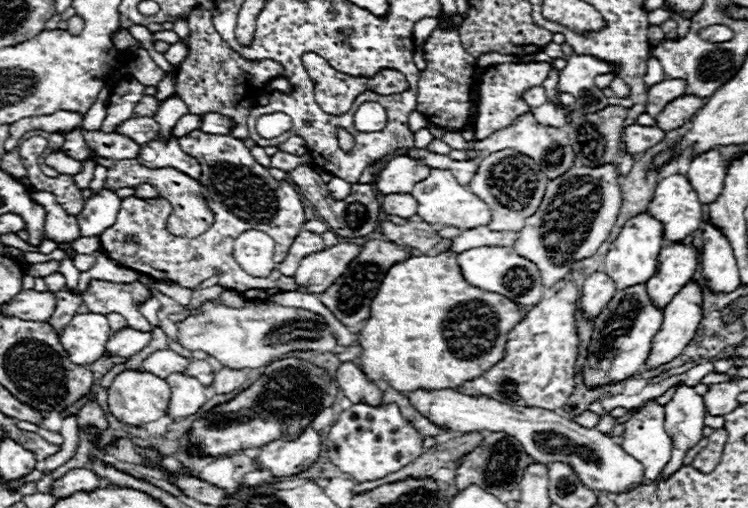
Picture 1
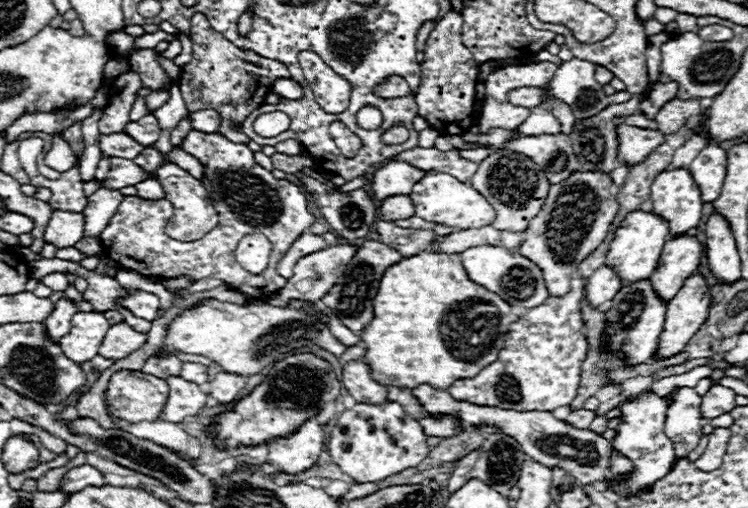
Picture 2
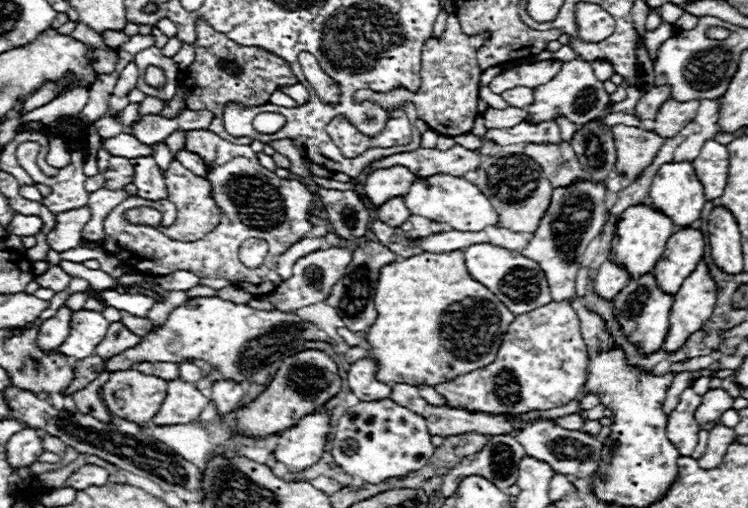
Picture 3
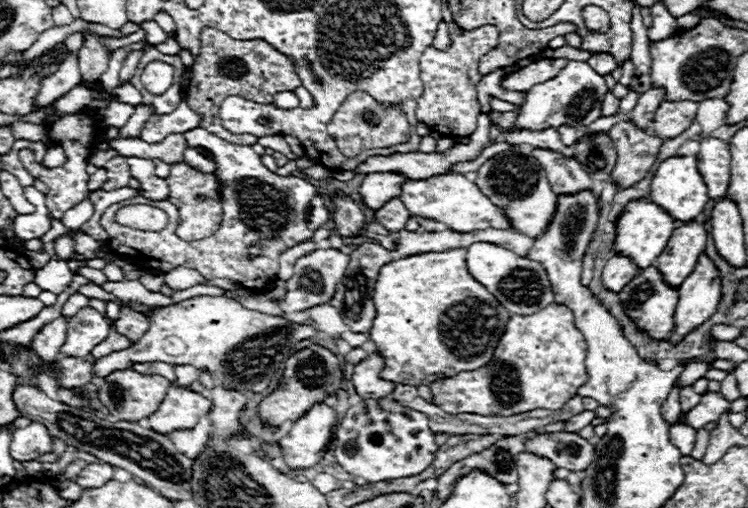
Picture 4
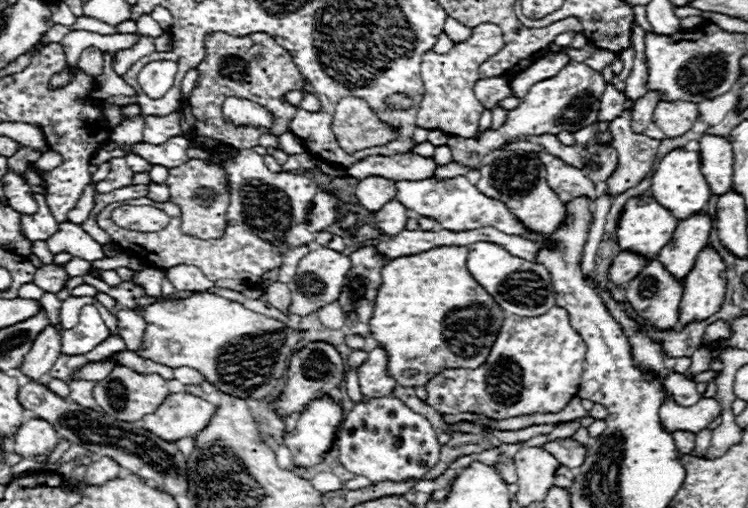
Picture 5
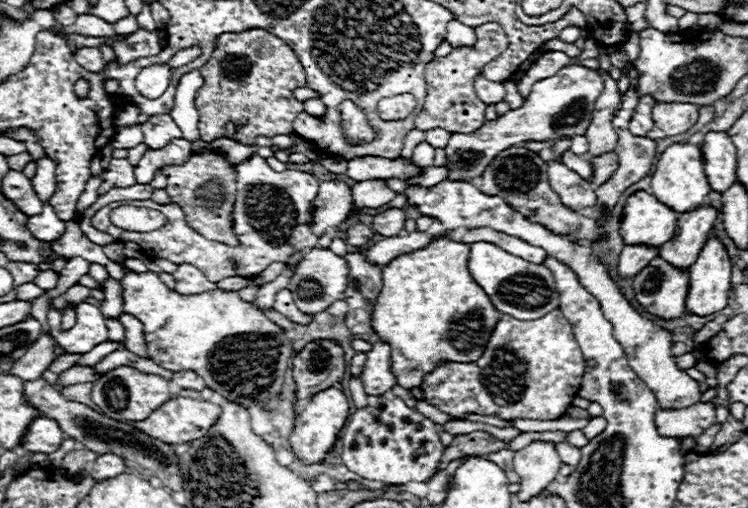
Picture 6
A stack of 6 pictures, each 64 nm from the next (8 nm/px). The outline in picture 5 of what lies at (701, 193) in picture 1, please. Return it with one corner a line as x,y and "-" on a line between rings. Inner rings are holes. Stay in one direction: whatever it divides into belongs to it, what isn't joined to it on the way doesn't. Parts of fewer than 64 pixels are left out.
702,136
700,138
700,170
708,178
714,196
722,196
732,188
732,144
722,136

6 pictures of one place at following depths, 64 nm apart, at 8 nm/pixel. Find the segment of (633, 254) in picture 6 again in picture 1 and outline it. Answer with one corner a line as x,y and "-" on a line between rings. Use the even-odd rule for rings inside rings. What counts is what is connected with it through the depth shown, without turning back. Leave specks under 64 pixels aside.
594,272
592,276
588,276
582,284
582,296
578,298
584,318
588,320
596,318
614,294
616,294
616,286
612,278
608,278
604,272

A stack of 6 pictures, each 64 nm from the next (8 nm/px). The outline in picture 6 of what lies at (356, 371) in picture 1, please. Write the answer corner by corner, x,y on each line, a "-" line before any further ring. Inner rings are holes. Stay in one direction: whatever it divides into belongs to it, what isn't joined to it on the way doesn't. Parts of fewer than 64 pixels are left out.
376,342
368,352
360,380
368,396
382,396
396,386
396,376
390,372
390,346

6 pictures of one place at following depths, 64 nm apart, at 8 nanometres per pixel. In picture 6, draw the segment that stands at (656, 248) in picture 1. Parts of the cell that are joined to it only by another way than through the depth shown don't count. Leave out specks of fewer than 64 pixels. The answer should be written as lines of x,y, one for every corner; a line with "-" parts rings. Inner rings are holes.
640,190
626,200
620,234
626,246
662,246
672,238
676,220
674,210
668,210
656,196

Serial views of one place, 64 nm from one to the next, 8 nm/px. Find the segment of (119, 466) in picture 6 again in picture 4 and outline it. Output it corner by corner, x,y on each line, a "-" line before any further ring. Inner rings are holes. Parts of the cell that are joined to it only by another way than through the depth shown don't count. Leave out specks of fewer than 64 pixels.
88,464
74,482
80,488
96,488
96,486
104,486
108,480
112,480
110,464

